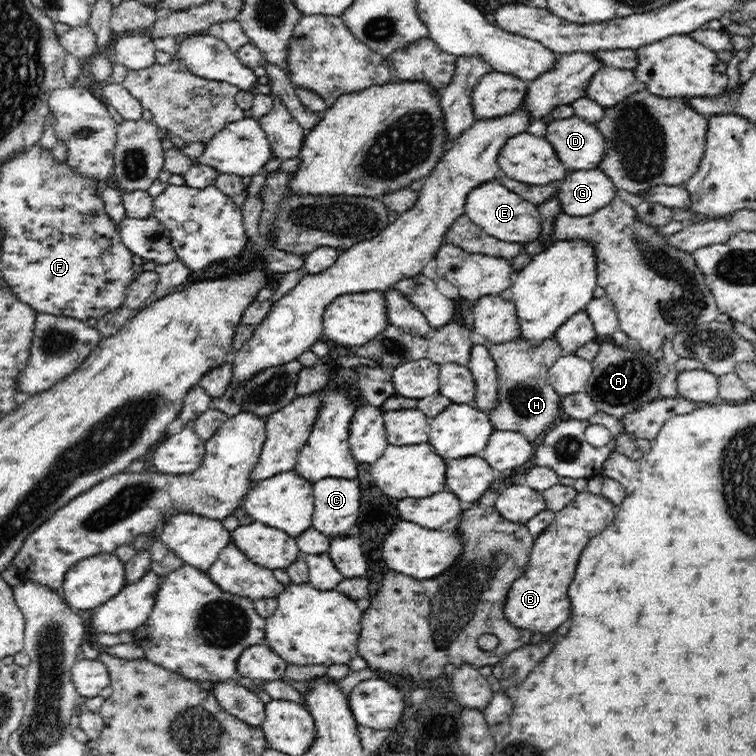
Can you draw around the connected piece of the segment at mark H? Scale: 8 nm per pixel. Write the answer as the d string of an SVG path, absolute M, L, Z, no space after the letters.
M552 336L540 346L532 346L523 340L512 340L500 344L488 344L495 360L498 375L498 404L488 412L488 417L497 430L509 430L522 433L530 442L536 443L544 435L548 426L552 426L560 414L561 395L549 384L550 367L564 355L564 350Z

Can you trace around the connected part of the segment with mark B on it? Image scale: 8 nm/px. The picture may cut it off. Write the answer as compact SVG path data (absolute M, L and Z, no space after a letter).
M588 490L579 492L570 505L555 514L554 522L540 536L535 537L528 566L526 566L524 573L512 582L512 586L507 593L504 607L505 616L514 627L532 631L532 634L538 632L545 634L555 631L560 624L570 620L572 604L570 604L570 598L568 598L568 586L574 578L580 552L584 550L592 537L600 534L612 522L615 507L604 496L591 494Z

